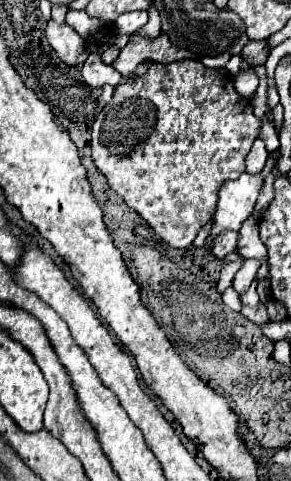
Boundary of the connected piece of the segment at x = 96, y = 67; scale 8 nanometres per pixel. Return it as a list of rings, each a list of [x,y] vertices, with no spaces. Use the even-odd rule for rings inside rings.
[[[91,53],[87,57],[87,61],[81,65],[81,73],[83,79],[91,85],[91,87],[103,87],[103,85],[119,85],[121,83],[121,73],[115,71],[111,65],[105,65],[101,61],[99,53]]]

